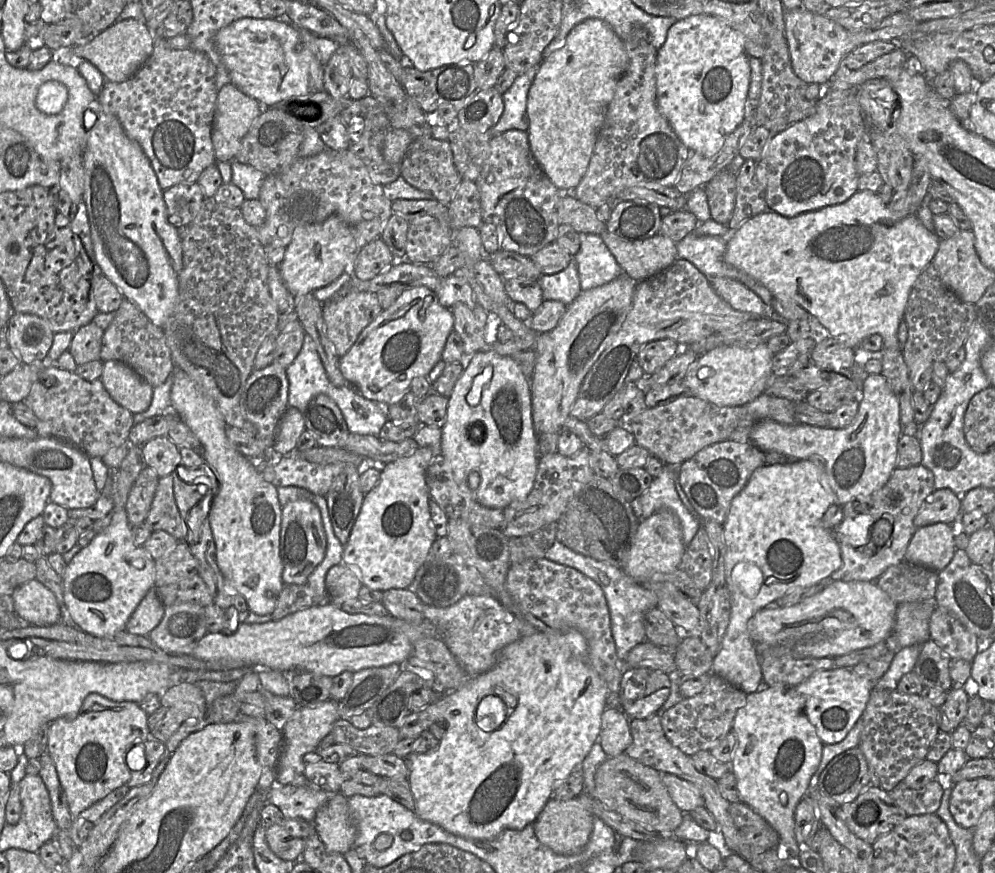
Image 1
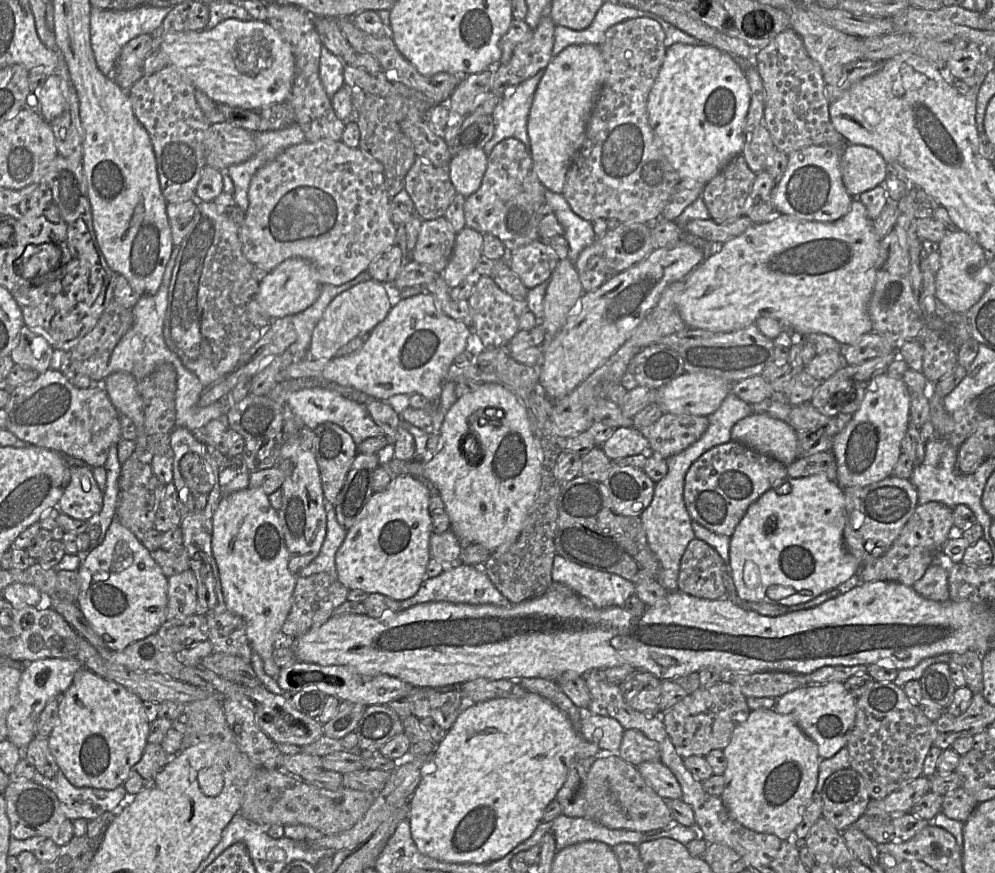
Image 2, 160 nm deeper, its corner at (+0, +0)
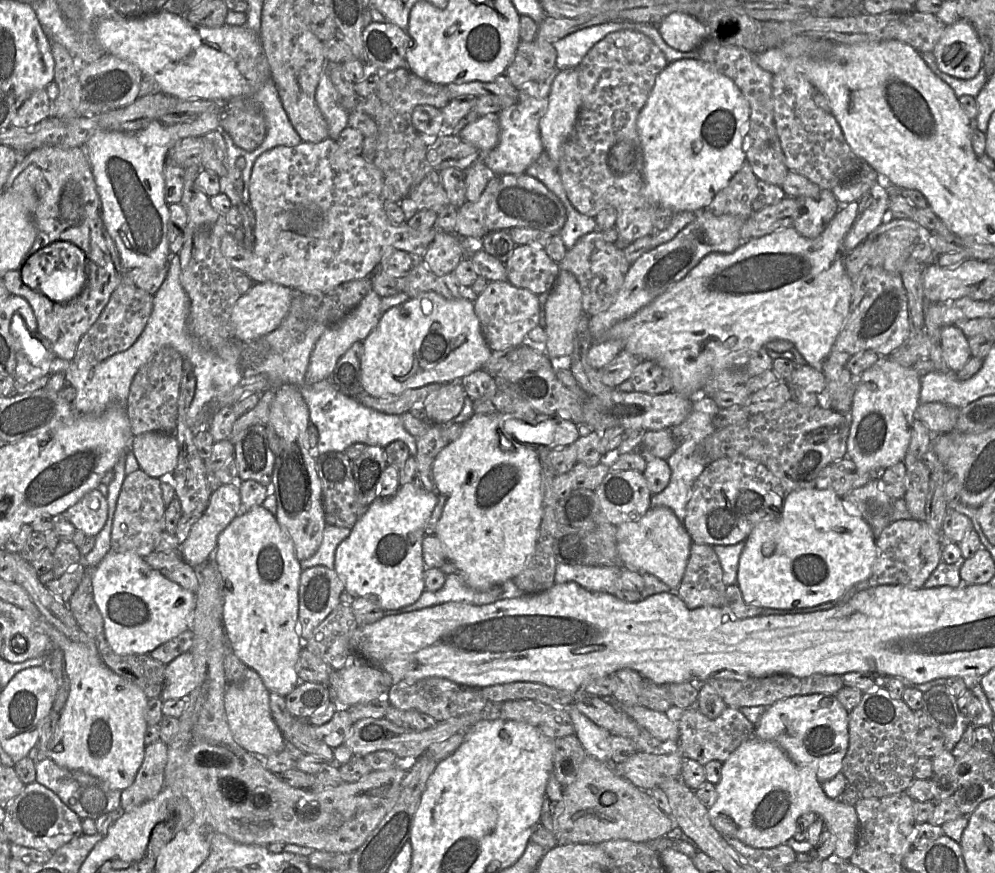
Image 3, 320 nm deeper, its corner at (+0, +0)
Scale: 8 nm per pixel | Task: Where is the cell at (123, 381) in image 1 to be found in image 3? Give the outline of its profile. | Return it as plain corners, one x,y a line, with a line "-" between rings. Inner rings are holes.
109,551
94,568
92,591
103,616
105,638
118,655
150,654
161,644
192,628
196,594
168,580
134,552

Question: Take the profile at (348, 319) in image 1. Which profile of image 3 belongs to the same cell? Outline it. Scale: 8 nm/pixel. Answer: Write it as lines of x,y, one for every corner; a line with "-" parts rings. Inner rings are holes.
362,342
354,343
338,360
331,375
331,381
341,394
357,399
364,391
361,382
360,363
363,346

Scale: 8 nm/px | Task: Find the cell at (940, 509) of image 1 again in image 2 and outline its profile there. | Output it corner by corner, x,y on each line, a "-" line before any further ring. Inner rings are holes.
935,501
918,504
891,547
883,555
865,561
858,573
859,583
889,581
912,587
942,554
953,525
952,508

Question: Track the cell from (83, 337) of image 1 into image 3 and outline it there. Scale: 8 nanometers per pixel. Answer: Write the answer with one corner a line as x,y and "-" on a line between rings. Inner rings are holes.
125,270
101,315
80,339
74,363
79,369
90,369
112,355
127,350
143,332
152,310
153,295
137,287

